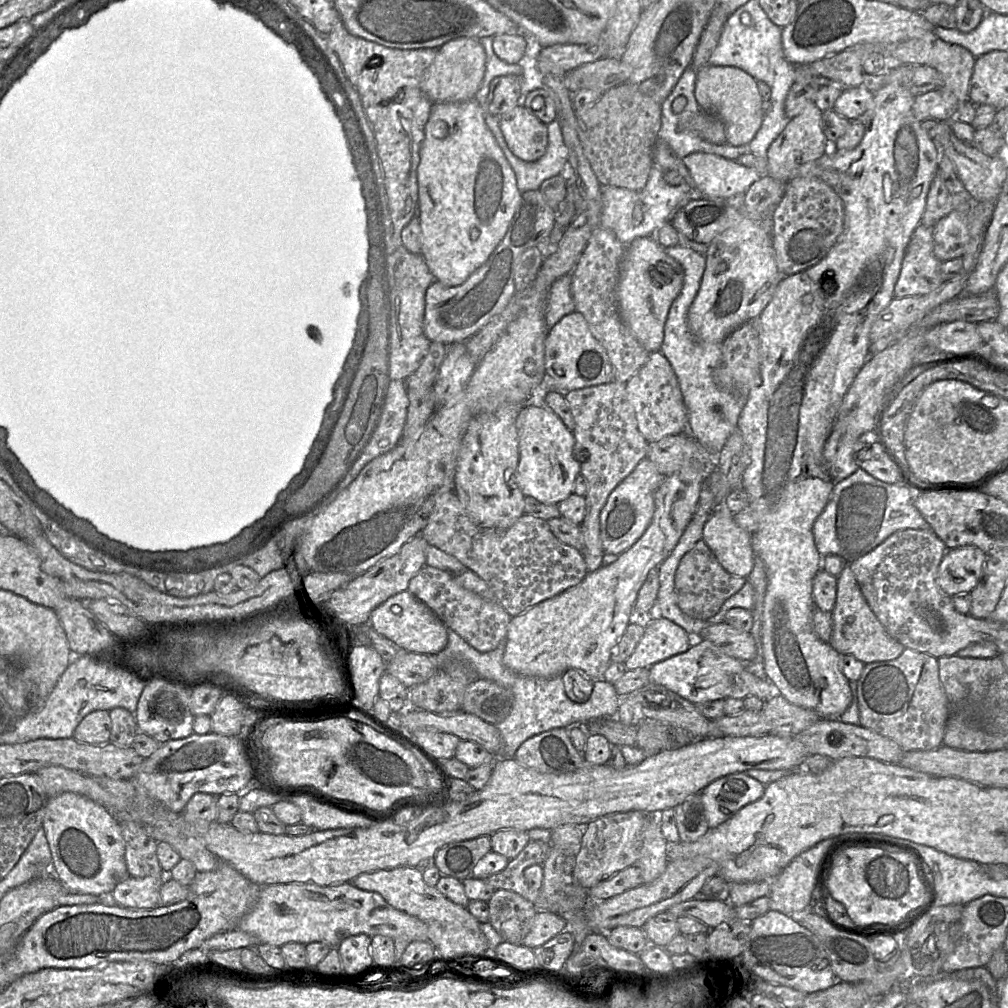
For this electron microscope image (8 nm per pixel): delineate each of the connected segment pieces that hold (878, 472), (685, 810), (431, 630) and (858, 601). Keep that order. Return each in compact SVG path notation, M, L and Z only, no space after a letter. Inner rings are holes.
M858 441L855 453L858 467L875 479L888 484L901 483L898 470L880 441L872 444Z
M701 792L689 795L674 811L681 842L694 842L709 830Z
M408 590L399 592L370 614L372 628L408 652L433 655L441 652L448 642L448 628L438 616Z
M847 565L837 577L836 601L832 610L833 630L829 644L840 654L850 654L864 664L896 659L905 649L883 627L867 603L855 575Z

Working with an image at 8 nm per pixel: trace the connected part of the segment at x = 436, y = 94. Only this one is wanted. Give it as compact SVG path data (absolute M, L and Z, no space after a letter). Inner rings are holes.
M461 37L443 44L432 64L424 71L420 87L433 103L455 103L474 99L482 83L486 55L478 39Z

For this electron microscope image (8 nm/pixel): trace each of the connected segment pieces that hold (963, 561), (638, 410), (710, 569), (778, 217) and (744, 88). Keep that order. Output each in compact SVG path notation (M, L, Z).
M973 545L947 550L938 567L938 586L951 597L970 593L981 578L987 557Z
M652 352L647 362L626 382L626 393L637 419L638 431L648 442L687 433L688 412L675 372L665 356Z
M701 539L682 557L676 570L677 603L686 615L695 619L707 620L718 613L723 603L740 591L746 582L747 577L738 577L728 573Z
M796 177L786 183L785 194L773 213L772 241L778 270L786 277L822 260L841 236L844 217L841 197L822 180Z
M706 64L697 70L694 89L701 110L713 114L724 125L726 143L732 146L748 144L761 126L764 111L757 81L735 66Z

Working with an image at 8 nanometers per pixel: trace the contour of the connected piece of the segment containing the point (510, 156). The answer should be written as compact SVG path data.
M485 113L485 124L512 168L520 193L538 189L544 180L559 175L568 168L568 151L562 139L561 125L557 119L546 125L548 144L545 153L532 162L523 161L510 151L500 129L499 117Z

